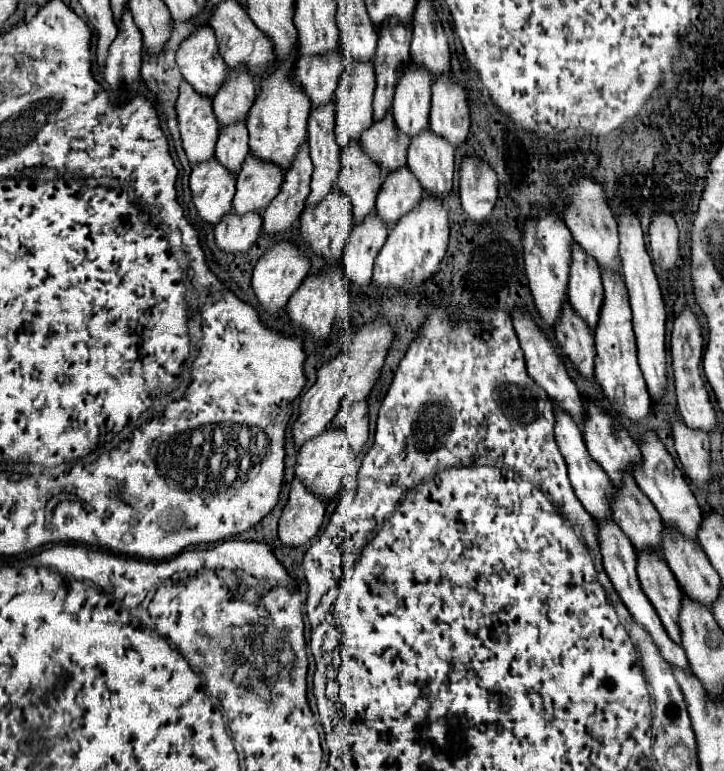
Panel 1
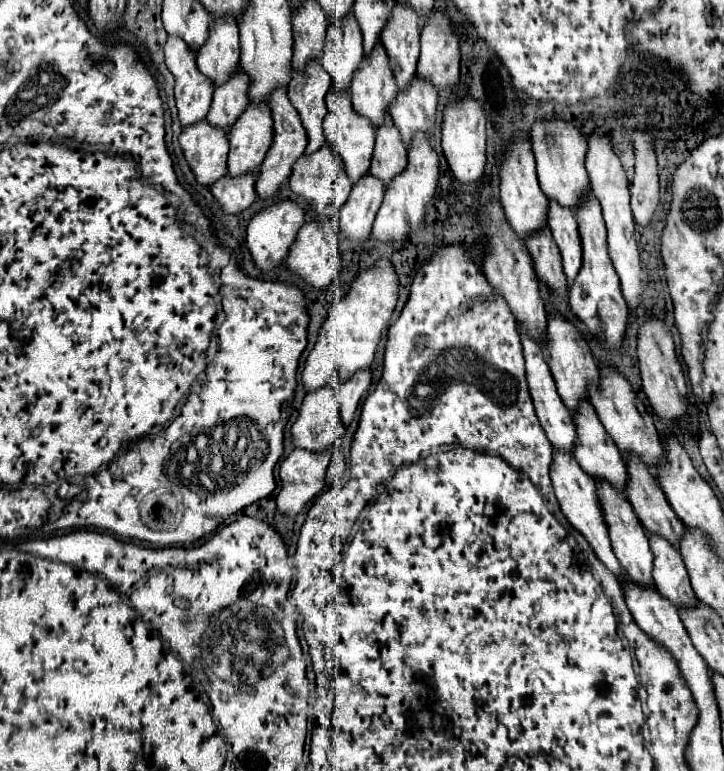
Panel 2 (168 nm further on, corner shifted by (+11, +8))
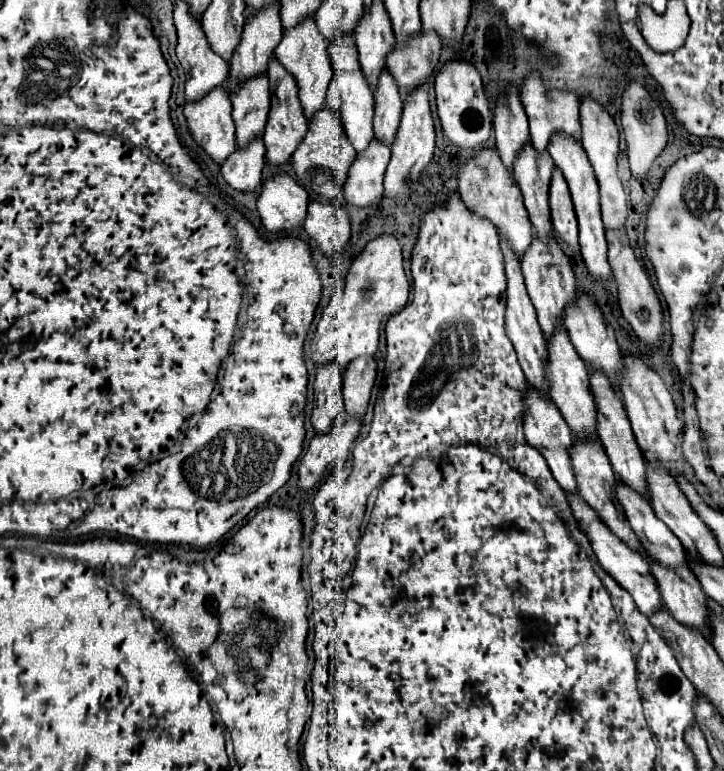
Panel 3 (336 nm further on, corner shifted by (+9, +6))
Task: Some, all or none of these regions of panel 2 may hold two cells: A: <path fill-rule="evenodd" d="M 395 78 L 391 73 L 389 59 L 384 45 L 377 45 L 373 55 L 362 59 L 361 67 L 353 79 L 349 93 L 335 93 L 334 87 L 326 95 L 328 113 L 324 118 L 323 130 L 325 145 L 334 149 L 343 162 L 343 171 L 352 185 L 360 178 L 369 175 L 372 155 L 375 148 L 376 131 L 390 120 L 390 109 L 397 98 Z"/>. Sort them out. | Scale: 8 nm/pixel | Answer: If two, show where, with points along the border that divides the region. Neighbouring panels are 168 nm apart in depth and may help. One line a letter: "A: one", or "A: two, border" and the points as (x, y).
A: two, border (349, 93), (350, 105), (353, 111), (359, 116), (365, 117), (375, 128)

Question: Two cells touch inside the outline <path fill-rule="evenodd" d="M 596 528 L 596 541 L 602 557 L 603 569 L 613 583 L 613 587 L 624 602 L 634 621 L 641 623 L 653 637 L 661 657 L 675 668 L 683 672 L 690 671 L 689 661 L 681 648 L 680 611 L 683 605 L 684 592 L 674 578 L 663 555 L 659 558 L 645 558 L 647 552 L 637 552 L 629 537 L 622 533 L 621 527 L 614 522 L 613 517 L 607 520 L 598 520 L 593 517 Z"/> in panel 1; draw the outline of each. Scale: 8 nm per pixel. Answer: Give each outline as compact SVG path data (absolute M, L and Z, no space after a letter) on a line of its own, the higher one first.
M593 517L593 522L596 528L596 541L598 549L602 557L603 569L607 577L613 583L613 587L619 594L619 597L624 602L629 613L633 616L634 621L641 623L645 629L649 631L650 637L653 637L654 645L657 645L661 657L675 668L682 669L683 672L690 671L689 661L687 661L686 654L679 644L670 641L669 635L662 626L662 622L658 617L656 610L652 606L649 598L646 597L641 589L639 577L637 574L637 550L634 549L633 543L630 542L629 537L622 533L621 527L614 522L613 517L608 517L607 520L598 520Z
M637 552L637 574L641 589L656 610L670 641L681 645L680 611L684 592L674 578L663 555L645 558L647 552Z

